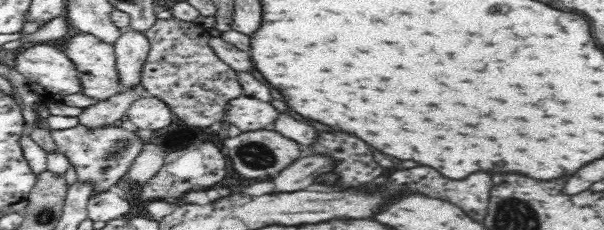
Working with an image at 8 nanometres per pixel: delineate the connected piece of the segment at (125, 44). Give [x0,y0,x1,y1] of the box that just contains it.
[114,29,150,91]

